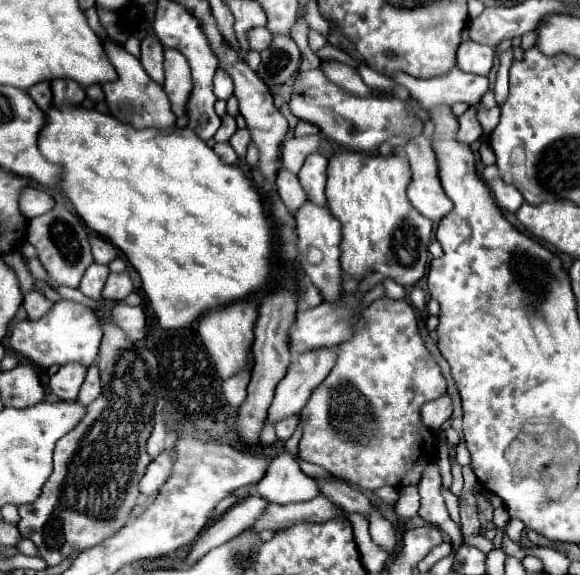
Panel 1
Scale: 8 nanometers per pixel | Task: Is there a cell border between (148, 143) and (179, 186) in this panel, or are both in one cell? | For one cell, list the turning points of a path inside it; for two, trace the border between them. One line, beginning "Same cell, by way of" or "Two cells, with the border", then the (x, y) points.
Same cell, by way of (140, 176)

